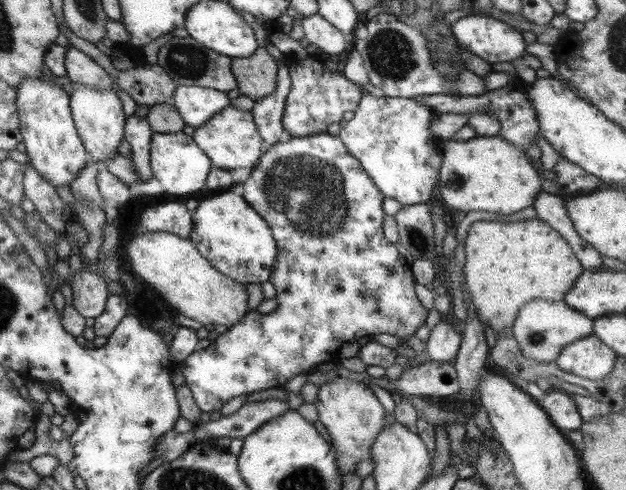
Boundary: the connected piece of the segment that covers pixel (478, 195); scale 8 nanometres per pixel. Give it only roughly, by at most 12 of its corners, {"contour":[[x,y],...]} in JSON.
{"contour":[[499,135],[444,142],[446,208],[513,214],[543,179]]}

